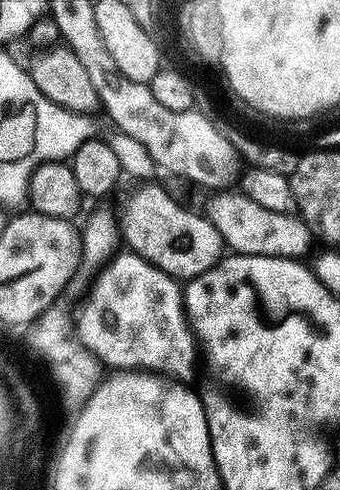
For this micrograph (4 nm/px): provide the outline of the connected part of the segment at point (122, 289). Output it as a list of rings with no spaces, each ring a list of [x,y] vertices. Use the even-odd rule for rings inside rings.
[[[133,252],[121,253],[112,256],[94,280],[91,293],[93,297],[86,298],[87,306],[84,307],[83,314],[77,317],[79,337],[104,366],[112,365],[112,370],[156,371],[180,383],[191,383],[195,377],[197,342],[186,320],[180,282]]]

